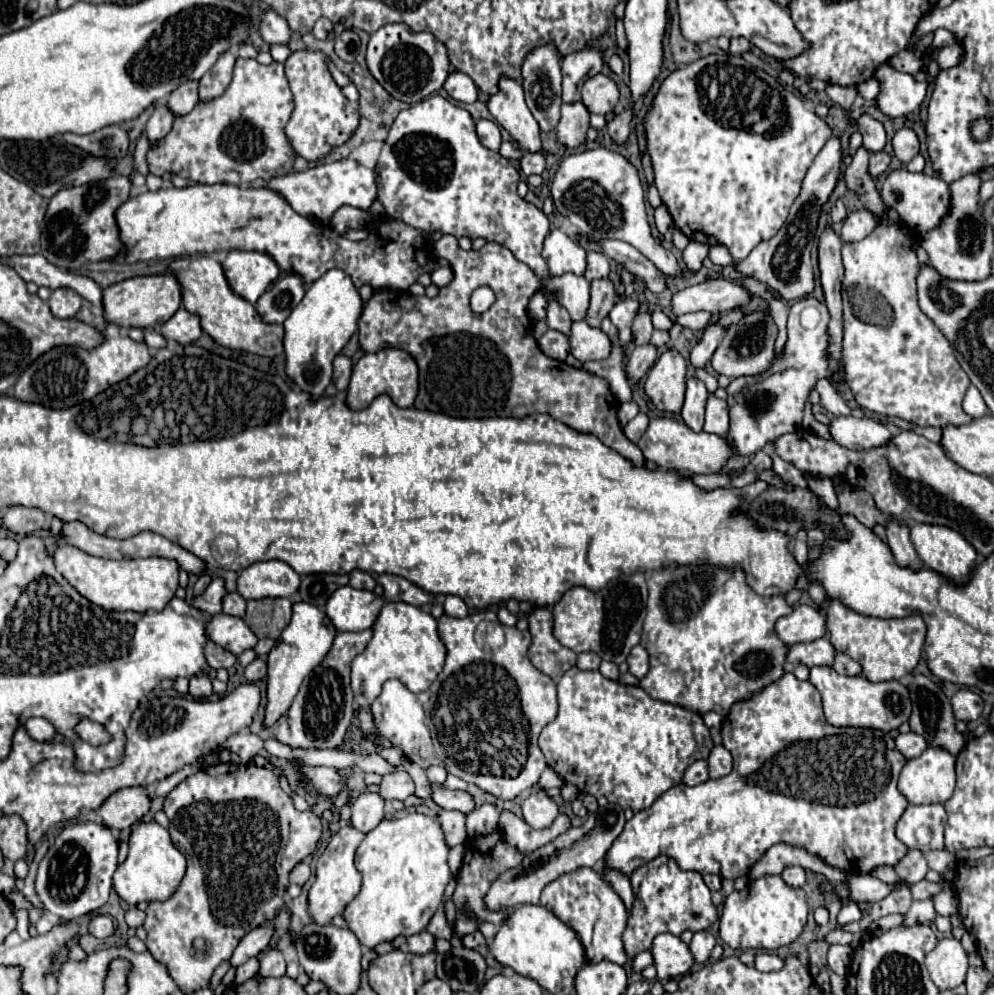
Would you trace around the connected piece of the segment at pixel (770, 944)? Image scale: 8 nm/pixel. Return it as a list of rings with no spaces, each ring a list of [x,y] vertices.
[[[767,874],[751,880],[743,890],[735,890],[727,896],[721,914],[719,936],[725,944],[739,950],[777,950],[789,946],[799,938],[807,922],[807,900],[803,888],[793,888],[785,884],[779,874]]]

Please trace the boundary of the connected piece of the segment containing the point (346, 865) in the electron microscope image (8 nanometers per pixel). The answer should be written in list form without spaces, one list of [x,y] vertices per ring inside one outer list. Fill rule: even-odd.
[[[343,826],[329,842],[321,858],[317,860],[317,872],[315,872],[315,882],[309,890],[309,914],[317,924],[331,924],[331,920],[345,910],[345,906],[357,896],[361,890],[361,874],[357,872],[353,864],[355,850],[359,848],[361,840],[365,838],[363,832],[355,830],[353,826]]]

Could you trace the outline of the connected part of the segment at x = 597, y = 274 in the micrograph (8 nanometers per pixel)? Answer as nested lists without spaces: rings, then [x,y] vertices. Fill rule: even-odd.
[[[587,252],[587,270],[583,274],[587,280],[607,278],[609,276],[609,260],[601,252]]]

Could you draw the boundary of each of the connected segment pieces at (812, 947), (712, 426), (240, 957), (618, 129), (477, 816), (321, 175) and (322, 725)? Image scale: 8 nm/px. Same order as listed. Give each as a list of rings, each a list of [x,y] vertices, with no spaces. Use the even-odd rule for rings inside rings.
[[[819,938],[819,940],[809,944],[809,948],[807,948],[809,972],[813,976],[817,976],[819,972],[827,970],[827,952],[829,952],[829,948],[831,948],[831,944],[827,940],[823,940],[823,938]]]
[[[713,394],[707,398],[707,414],[705,414],[703,430],[717,436],[725,436],[729,430],[729,406],[725,400]]]
[[[261,926],[261,928],[255,928],[253,932],[249,932],[239,942],[239,946],[235,948],[235,952],[231,956],[231,964],[237,968],[245,960],[249,960],[253,956],[259,956],[263,950],[267,950],[273,934],[275,934],[275,928],[273,926]]]
[[[625,110],[621,114],[617,114],[609,124],[607,124],[607,132],[613,138],[613,142],[627,146],[629,136],[631,136],[631,120],[633,120],[635,112],[633,110]]]
[[[485,802],[467,814],[467,834],[469,838],[489,834],[497,830],[497,822],[499,822],[499,810],[491,802]]]
[[[353,160],[331,162],[331,164],[311,168],[311,170],[293,172],[287,176],[275,176],[275,178],[263,182],[263,186],[277,192],[279,196],[283,196],[297,214],[315,216],[309,220],[319,220],[321,224],[329,224],[335,210],[341,208],[343,204],[349,204],[349,206],[355,206],[361,210],[369,210],[377,198],[375,172]]]
[[[371,628],[363,632],[339,632],[335,636],[333,648],[327,652],[325,660],[311,670],[311,674],[303,680],[303,686],[299,688],[299,694],[295,696],[289,712],[287,712],[287,724],[289,724],[289,736],[277,736],[275,726],[275,738],[291,748],[317,748],[317,750],[337,750],[343,746],[343,738],[349,730],[349,724],[353,720],[353,690],[351,690],[351,662],[357,654],[361,654],[371,640]]]

